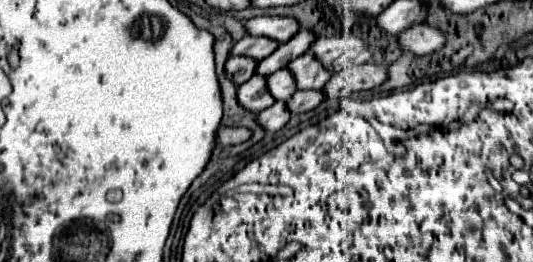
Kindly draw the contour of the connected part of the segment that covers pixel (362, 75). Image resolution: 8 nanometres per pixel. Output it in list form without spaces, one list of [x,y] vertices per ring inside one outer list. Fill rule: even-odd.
[[[372,63],[366,65],[350,65],[338,73],[334,73],[324,85],[322,93],[326,99],[334,99],[342,95],[350,95],[360,89],[374,89],[386,79],[386,67],[378,67]]]

